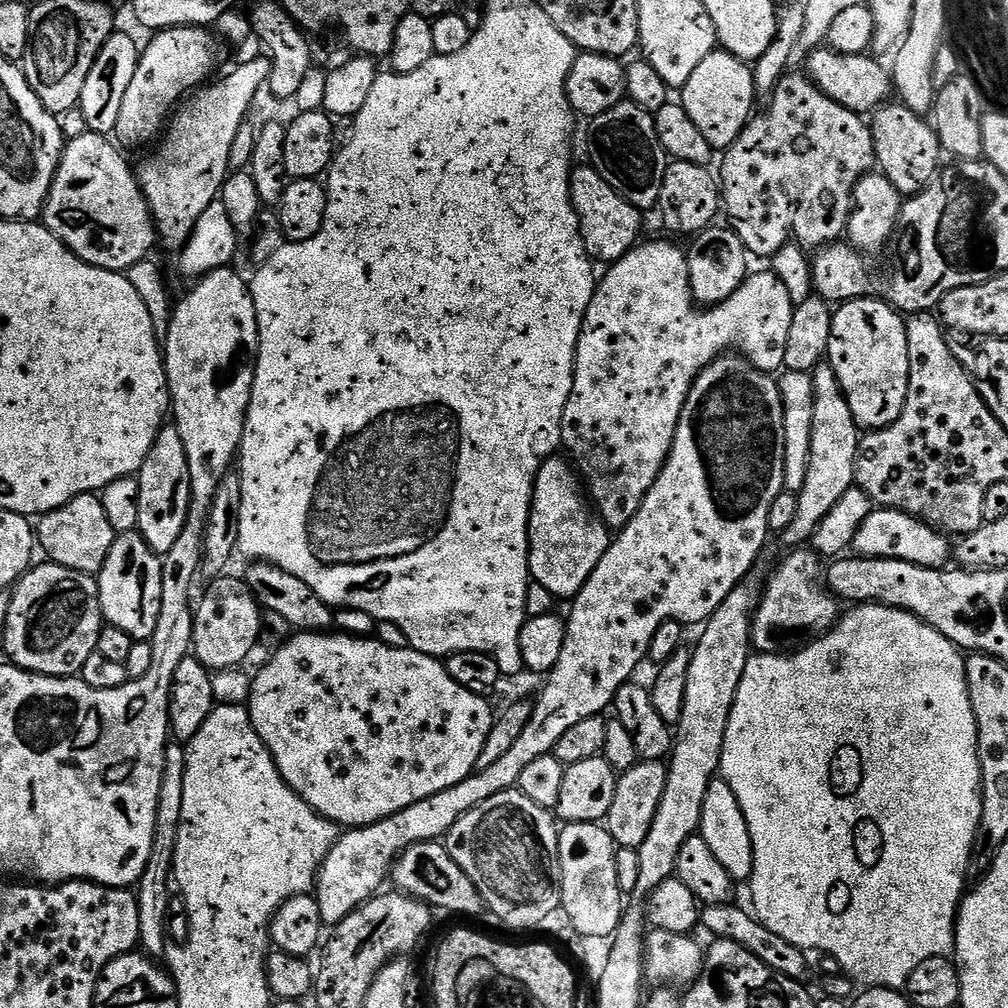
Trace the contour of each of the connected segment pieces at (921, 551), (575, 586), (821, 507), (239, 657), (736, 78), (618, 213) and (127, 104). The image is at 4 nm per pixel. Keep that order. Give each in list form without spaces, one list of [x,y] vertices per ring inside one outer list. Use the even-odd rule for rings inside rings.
[[[880,508],[873,510],[858,529],[851,547],[856,556],[881,556],[902,562],[914,562],[918,566],[927,568],[943,568],[950,560],[949,537],[941,534],[937,529],[911,516],[899,512],[897,508]]]
[[[556,459],[545,460],[536,475],[536,485],[532,491],[532,513],[528,519],[528,571],[531,579],[546,586],[552,596],[575,598],[582,586],[586,586],[590,574],[594,574],[594,566],[602,562],[602,554],[606,554],[610,543],[610,529],[594,511],[582,487],[581,477],[574,471],[573,465],[567,459]]]
[[[827,362],[819,364],[810,375],[814,386],[810,464],[806,470],[806,482],[802,482],[802,490],[798,493],[798,511],[794,514],[794,522],[790,522],[782,533],[782,540],[788,546],[807,545],[822,520],[856,482],[856,455],[860,449],[862,429],[850,414],[850,402],[846,402],[846,394],[842,394],[838,374],[834,374],[832,365]]]
[[[239,575],[217,576],[209,584],[212,585],[205,590],[201,600],[199,597],[194,608],[192,652],[213,673],[239,669],[259,636],[262,613],[260,603]]]
[[[723,50],[706,54],[706,59],[695,68],[694,74],[690,74],[690,82],[686,82],[678,100],[713,150],[726,150],[736,141],[738,134],[742,134],[757,107],[752,68],[734,54]]]
[[[591,166],[573,167],[572,177],[570,178],[570,194],[572,195],[572,205],[578,214],[580,223],[580,233],[582,242],[586,246],[588,255],[593,261],[604,263],[604,266],[611,266],[617,260],[621,260],[631,248],[635,248],[640,236],[640,216],[641,209],[635,208],[598,170]],[[640,236],[640,237],[639,237]]]
[[[207,27],[166,28],[155,33],[150,46],[140,54],[134,78],[119,108],[114,136],[125,149],[148,144],[152,139],[155,141],[169,123],[170,113],[181,103],[182,98],[199,89],[213,75],[211,72],[215,70],[216,59],[220,56],[216,42],[217,37]]]

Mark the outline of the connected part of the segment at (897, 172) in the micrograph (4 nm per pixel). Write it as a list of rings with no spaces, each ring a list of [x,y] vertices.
[[[888,102],[871,113],[870,127],[879,171],[896,187],[901,197],[917,196],[937,179],[942,168],[942,149],[935,128],[925,117],[914,114],[902,103]]]

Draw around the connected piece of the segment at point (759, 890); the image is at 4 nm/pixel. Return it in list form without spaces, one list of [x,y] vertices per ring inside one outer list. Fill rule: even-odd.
[[[860,602],[860,603],[857,603],[857,604],[856,604],[856,605],[855,605],[855,606],[852,606],[852,607],[849,607],[849,608],[852,608],[852,609],[850,609],[850,610],[849,610],[849,612],[848,612],[848,609],[847,609],[847,611],[845,611],[845,612],[844,612],[844,613],[843,613],[843,615],[841,615],[841,616],[840,616],[840,617],[839,617],[839,619],[837,619],[837,622],[836,622],[836,624],[835,624],[835,625],[834,625],[834,627],[832,627],[832,629],[831,629],[831,630],[830,630],[830,631],[829,631],[829,632],[827,632],[827,634],[826,634],[826,635],[825,635],[825,636],[821,636],[821,637],[820,637],[820,639],[818,639],[818,640],[813,640],[813,641],[812,641],[812,643],[811,643],[811,644],[805,644],[805,645],[804,645],[804,647],[803,647],[803,648],[801,648],[801,649],[799,649],[799,650],[797,650],[797,651],[795,651],[795,652],[793,652],[793,653],[791,653],[791,654],[752,654],[752,655],[749,655],[749,658],[748,658],[748,661],[747,661],[747,662],[746,662],[746,670],[745,670],[745,671],[744,671],[744,673],[743,673],[743,674],[742,674],[742,682],[741,682],[741,683],[740,683],[740,685],[739,685],[739,686],[738,686],[738,694],[737,694],[737,695],[736,695],[736,697],[735,697],[735,698],[734,698],[734,706],[733,706],[733,707],[732,707],[732,713],[731,713],[731,714],[730,714],[730,722],[729,722],[729,723],[728,723],[728,725],[727,725],[727,726],[726,726],[726,734],[725,734],[725,735],[724,735],[724,745],[723,745],[723,746],[722,746],[722,758],[721,758],[721,759],[720,759],[720,770],[719,770],[719,773],[718,773],[718,776],[719,776],[719,779],[721,779],[721,780],[724,780],[724,781],[725,781],[725,782],[726,782],[726,783],[728,783],[728,785],[729,785],[729,786],[730,786],[730,790],[734,790],[734,798],[738,798],[738,806],[742,806],[742,814],[746,814],[746,826],[750,826],[750,842],[751,842],[751,843],[752,843],[752,845],[753,845],[753,846],[754,846],[754,870],[753,870],[753,871],[752,871],[752,879],[751,879],[751,881],[750,881],[750,887],[752,887],[752,904],[753,904],[753,905],[752,905],[752,904],[751,904],[751,907],[752,907],[752,908],[753,908],[753,909],[754,909],[754,915],[755,915],[755,917],[756,917],[756,919],[758,919],[758,920],[761,920],[761,921],[762,921],[762,923],[764,923],[764,925],[765,925],[765,926],[766,926],[766,930],[774,930],[774,934],[778,934],[778,938],[786,938],[786,942],[790,942],[790,943],[791,943],[791,944],[793,944],[793,945],[794,945],[794,946],[798,946],[798,947],[799,947],[799,948],[803,948],[803,949],[805,949],[805,950],[807,950],[807,951],[808,951],[808,952],[809,952],[809,953],[812,953],[812,952],[816,952],[816,953],[815,953],[815,954],[823,954],[823,955],[825,955],[825,956],[833,956],[833,958],[835,958],[835,959],[836,959],[836,961],[837,961],[837,962],[838,962],[838,963],[839,963],[839,964],[840,964],[840,970],[841,970],[841,973],[843,973],[843,975],[846,975],[846,976],[851,976],[851,977],[852,977],[852,979],[853,979],[853,981],[855,981],[855,983],[856,983],[856,984],[857,984],[857,985],[860,985],[860,984],[864,984],[864,985],[860,985],[860,986],[867,986],[867,987],[868,987],[868,988],[894,988],[894,989],[897,989],[897,990],[900,990],[900,989],[903,989],[903,988],[904,988],[904,987],[905,987],[905,985],[907,985],[907,983],[908,983],[908,979],[909,979],[909,978],[910,978],[910,974],[914,974],[914,969],[915,969],[915,968],[916,968],[916,967],[918,967],[918,966],[919,966],[919,965],[920,965],[920,964],[921,964],[921,962],[926,962],[926,958],[934,958],[934,957],[935,957],[935,956],[946,956],[946,955],[949,955],[949,953],[951,953],[951,952],[952,952],[952,951],[953,951],[953,948],[954,948],[954,945],[955,945],[955,943],[956,943],[956,914],[957,914],[957,912],[959,912],[959,911],[960,911],[960,902],[961,902],[961,900],[963,900],[963,899],[964,899],[964,897],[965,897],[965,895],[966,895],[966,887],[965,887],[965,888],[964,888],[964,879],[966,879],[966,878],[967,878],[967,879],[969,879],[969,876],[970,876],[970,869],[969,869],[969,867],[968,867],[968,863],[969,863],[969,862],[970,862],[970,858],[971,858],[971,857],[972,857],[972,847],[973,847],[973,846],[974,846],[974,838],[975,838],[975,837],[976,837],[976,827],[977,827],[977,826],[978,826],[978,822],[979,822],[979,821],[980,821],[980,819],[981,819],[981,818],[982,818],[982,794],[981,794],[981,793],[980,793],[980,759],[979,759],[979,758],[978,758],[978,726],[977,726],[977,725],[976,725],[976,719],[975,719],[975,718],[974,718],[974,710],[973,710],[973,709],[972,709],[972,707],[971,707],[971,706],[970,706],[970,690],[969,690],[969,689],[968,689],[968,687],[967,687],[967,686],[966,686],[966,670],[965,670],[965,669],[964,669],[964,662],[965,662],[965,657],[964,657],[964,656],[963,656],[963,655],[962,655],[962,652],[961,652],[961,649],[959,649],[959,648],[957,648],[957,647],[956,647],[956,645],[954,645],[954,644],[951,644],[951,643],[950,643],[950,642],[949,642],[949,641],[948,641],[948,640],[947,640],[947,638],[945,638],[945,636],[943,636],[943,635],[942,635],[942,633],[940,633],[940,632],[939,632],[939,631],[938,631],[938,630],[934,630],[934,629],[933,629],[933,628],[932,628],[932,627],[930,627],[930,625],[928,625],[928,624],[927,624],[927,623],[926,623],[926,622],[922,622],[922,621],[921,621],[921,620],[919,620],[919,618],[918,618],[918,617],[917,617],[917,616],[915,616],[915,615],[914,615],[914,614],[910,614],[910,613],[909,613],[909,612],[903,612],[903,611],[902,611],[902,610],[898,610],[898,609],[897,609],[897,608],[887,608],[887,606],[886,606],[886,605],[885,605],[885,604],[874,604],[874,603],[871,603],[871,602]]]

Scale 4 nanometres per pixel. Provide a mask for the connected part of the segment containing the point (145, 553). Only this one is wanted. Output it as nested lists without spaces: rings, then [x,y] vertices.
[[[139,531],[122,532],[110,546],[110,554],[106,554],[106,562],[98,574],[100,586],[100,614],[111,627],[126,630],[135,641],[151,641],[154,626],[158,626],[158,613],[162,611],[162,559],[145,542]]]

